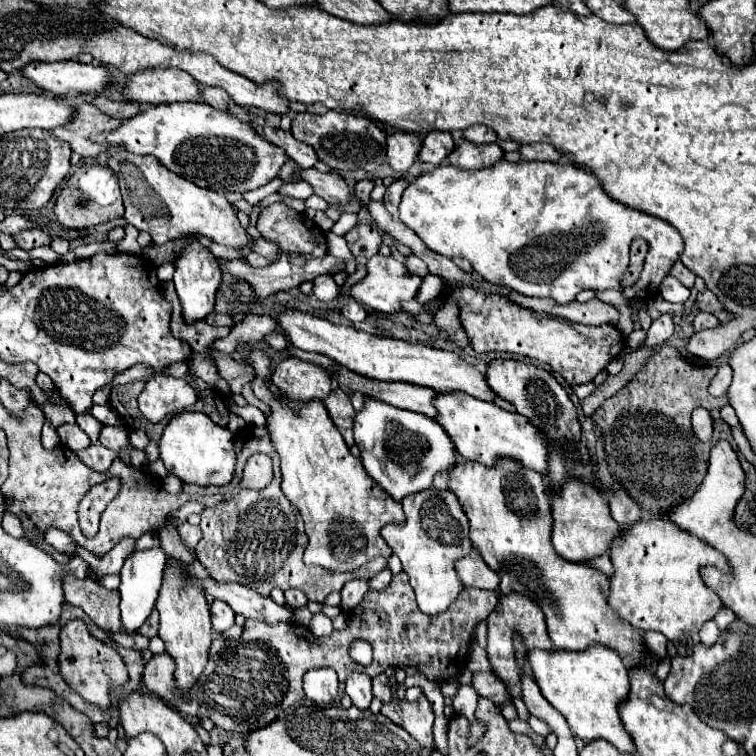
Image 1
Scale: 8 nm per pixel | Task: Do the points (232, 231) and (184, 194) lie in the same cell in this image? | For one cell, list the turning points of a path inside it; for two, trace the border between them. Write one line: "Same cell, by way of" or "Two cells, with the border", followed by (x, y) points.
Same cell, by way of (206, 210)

